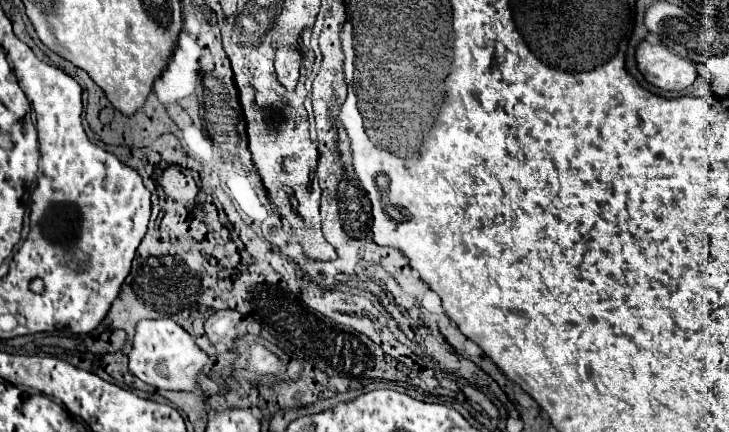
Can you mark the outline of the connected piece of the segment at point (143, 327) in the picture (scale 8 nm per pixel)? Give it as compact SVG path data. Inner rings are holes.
M168 318L142 320L138 322L132 344L134 348L130 352L130 372L138 376L142 382L164 390L198 392L200 376L204 366L208 364L208 356L192 342L190 334L182 326Z

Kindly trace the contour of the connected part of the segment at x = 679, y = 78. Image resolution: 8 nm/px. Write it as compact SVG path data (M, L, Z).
M642 40L636 48L636 64L642 76L662 88L662 90L684 90L696 80L696 66L676 54L672 54L666 46L650 44Z

